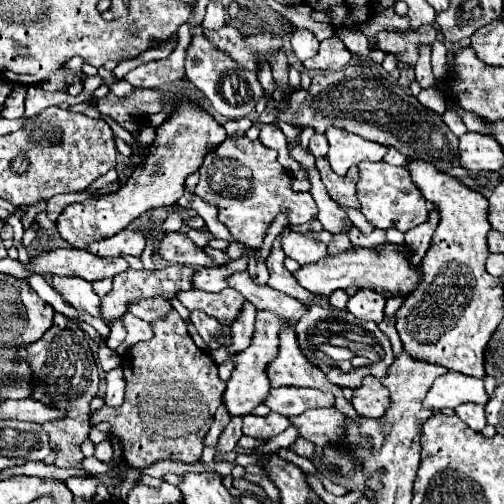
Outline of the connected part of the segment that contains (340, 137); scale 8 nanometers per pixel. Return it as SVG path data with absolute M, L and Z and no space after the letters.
M328 128L326 138L330 144L328 162L330 162L332 170L340 176L344 176L350 166L356 166L362 160L372 160L372 162L382 160L388 150L386 146L364 140L342 128Z

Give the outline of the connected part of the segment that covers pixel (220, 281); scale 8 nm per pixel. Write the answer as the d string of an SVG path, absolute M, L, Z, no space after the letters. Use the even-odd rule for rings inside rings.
M246 246L246 252L238 260L230 260L222 266L214 266L214 268L196 270L196 278L192 278L194 288L204 290L204 292L220 292L220 290L228 288L228 278L236 272L244 272L248 268L248 262L256 256L256 252L258 250Z

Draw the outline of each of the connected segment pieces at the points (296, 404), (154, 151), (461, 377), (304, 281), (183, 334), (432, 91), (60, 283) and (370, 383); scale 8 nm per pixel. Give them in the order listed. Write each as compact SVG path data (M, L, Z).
M282 386L282 388L272 388L264 404L270 406L272 412L294 418L312 408L332 408L334 396L322 390L314 390L314 388Z
M184 96L174 104L168 120L156 128L154 142L146 148L142 162L134 168L134 172L118 192L90 198L80 204L70 204L62 210L56 220L60 236L74 248L84 248L88 242L118 234L136 218L154 208L176 204L184 196L186 178L198 170L204 156L220 146L226 136L226 130L214 120L214 116L210 116L196 100Z
M446 372L434 380L432 388L428 390L428 396L424 398L424 406L442 410L456 408L466 402L486 404L488 398L490 396L484 388L484 380L458 372Z
M386 242L378 248L352 248L346 254L338 254L338 256L328 256L324 258L324 262L316 262L312 266L302 266L296 274L296 280L300 282L300 286L304 286L306 290L314 292L314 294L324 294L330 296L334 290L338 288L372 288L380 294L384 294L386 298L400 294L408 294L416 288L416 282L420 282L420 268L410 268L408 260L406 260L406 248L398 250L394 244Z
M172 310L166 318L160 318L152 324L154 328L154 338L148 342L138 342L134 344L132 350L128 350L122 358L122 368L124 368L124 378L126 378L126 396L124 404L118 408L102 406L92 414L92 422L108 422L112 434L116 434L122 442L124 450L124 460L128 466L134 468L146 468L156 464L158 460L172 460L172 462L186 462L194 464L198 462L204 446L202 438L206 436L214 412L220 406L220 396L224 394L226 382L220 380L216 362L202 352L194 340L188 336L186 324L180 318L176 310Z
M436 86L422 89L416 98L424 107L439 115L447 110L446 97Z
M52 276L52 288L62 294L64 302L68 302L78 312L86 312L94 318L102 318L100 296L92 290L92 284L82 278L60 278Z
M372 376L364 378L362 386L354 392L354 398L352 398L352 406L356 408L356 412L364 416L380 416L388 410L390 404L392 404L392 398L386 386Z

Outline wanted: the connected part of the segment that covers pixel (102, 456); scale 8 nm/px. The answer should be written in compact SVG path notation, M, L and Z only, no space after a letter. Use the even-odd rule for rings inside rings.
M102 442L102 444L96 444L96 454L94 454L98 460L102 460L102 462L112 462L112 456L114 456L114 452L112 452L112 444L110 442Z

